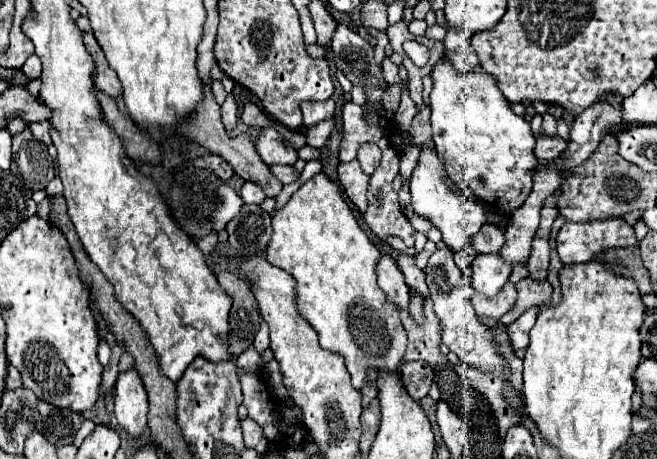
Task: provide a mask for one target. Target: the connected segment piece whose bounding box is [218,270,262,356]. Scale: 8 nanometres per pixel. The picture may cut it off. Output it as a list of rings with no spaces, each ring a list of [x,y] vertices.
[[[222,270],[218,274],[218,282],[224,288],[224,292],[234,300],[230,310],[230,346],[228,350],[236,356],[240,356],[252,342],[256,332],[260,330],[260,314],[256,298],[244,278],[238,278],[236,274]]]

